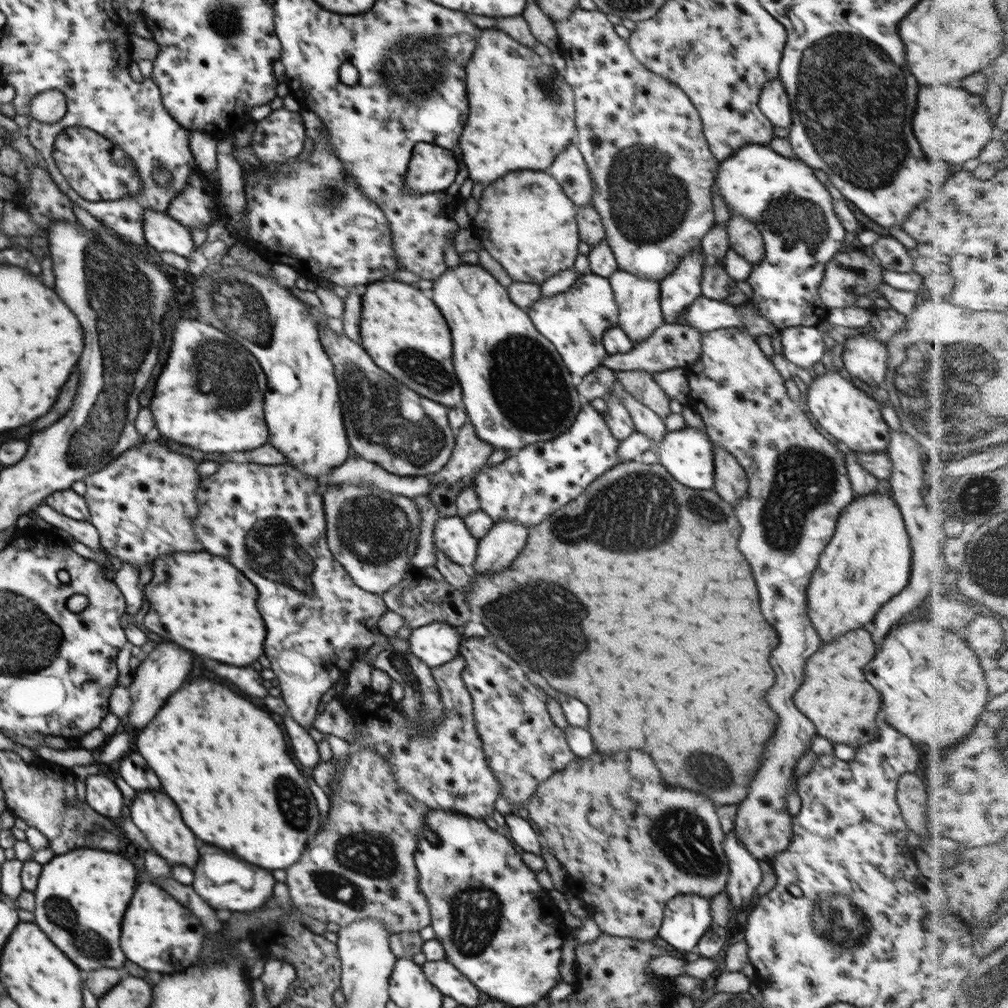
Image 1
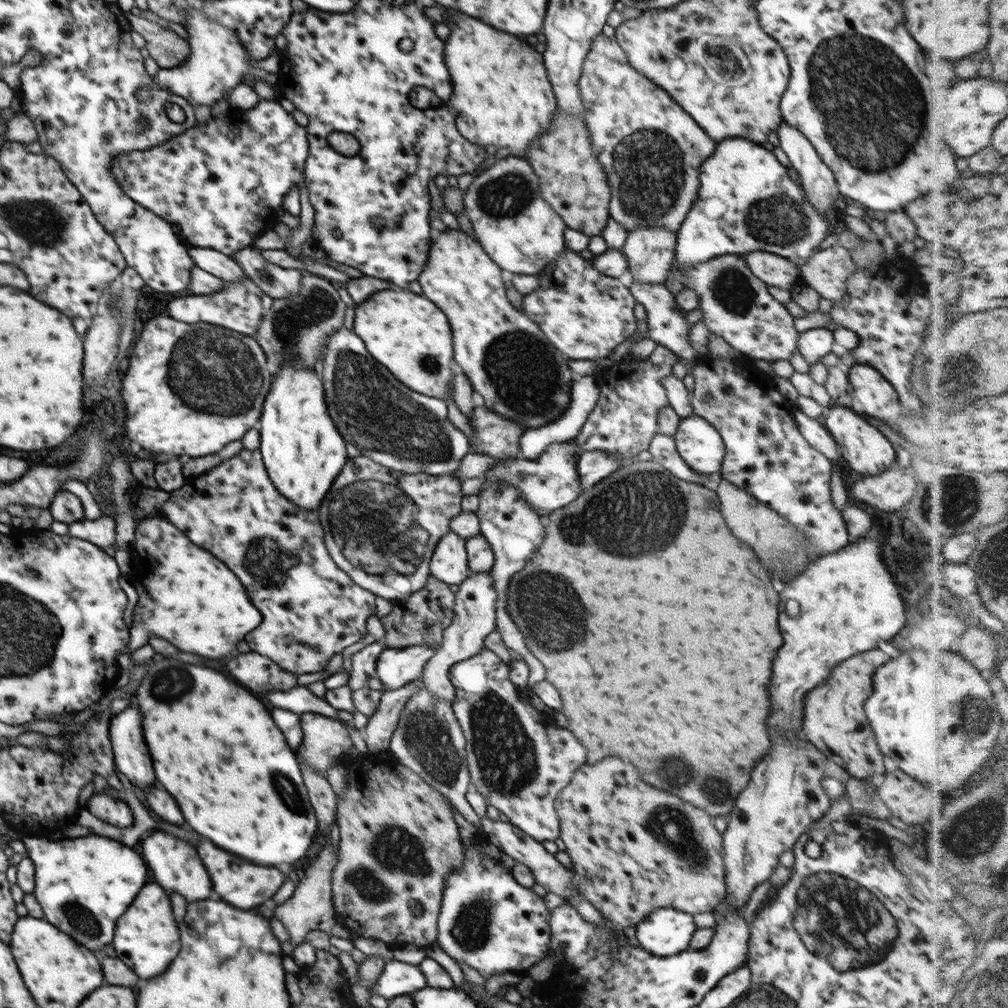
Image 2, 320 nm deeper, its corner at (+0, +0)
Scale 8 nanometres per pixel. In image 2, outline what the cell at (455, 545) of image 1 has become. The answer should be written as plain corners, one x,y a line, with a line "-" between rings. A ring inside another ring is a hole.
447,532
434,548
429,574
446,585
462,585
471,574
465,539
455,532

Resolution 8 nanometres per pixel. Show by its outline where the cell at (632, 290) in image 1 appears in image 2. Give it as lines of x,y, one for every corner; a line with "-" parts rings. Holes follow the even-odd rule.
636,228
627,233
627,239
621,248
629,262
629,272
634,283
663,284
671,273
675,260
677,233
666,228

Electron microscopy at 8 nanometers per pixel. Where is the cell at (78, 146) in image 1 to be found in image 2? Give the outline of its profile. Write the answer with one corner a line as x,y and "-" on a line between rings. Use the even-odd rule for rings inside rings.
261,99
250,110
231,108
225,114
212,115
206,124
198,123
160,146
116,155
111,171
132,200
177,226
190,246
212,248
230,257
236,251
252,246
257,234
272,231
277,226
276,212
282,208
282,200
290,189
301,184
306,159
305,128
296,124
292,113
286,112
279,100

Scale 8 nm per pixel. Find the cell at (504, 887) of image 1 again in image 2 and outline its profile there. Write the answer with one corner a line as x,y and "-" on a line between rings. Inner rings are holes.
462,841
464,864
447,878
438,919
438,944
458,964
465,962
485,978
501,972
527,974
529,968
543,960
549,952
551,928
548,919
551,912
542,897
531,888
518,884
511,869
504,867
496,858
492,861
479,855
475,849
477,844

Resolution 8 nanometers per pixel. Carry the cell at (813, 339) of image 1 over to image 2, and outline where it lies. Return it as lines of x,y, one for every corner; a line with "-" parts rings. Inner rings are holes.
821,326
799,333
797,348
809,365
821,362
823,356
834,351
833,333

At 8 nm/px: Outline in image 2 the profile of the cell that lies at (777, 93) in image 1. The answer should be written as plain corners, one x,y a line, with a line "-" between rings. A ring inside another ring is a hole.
786,121
778,125
777,135
780,140
780,148
786,153
792,168
797,171
797,181
804,191
806,200
820,213
834,216
842,204
842,194
839,191
834,173
829,166
820,160
811,142
799,130
788,125

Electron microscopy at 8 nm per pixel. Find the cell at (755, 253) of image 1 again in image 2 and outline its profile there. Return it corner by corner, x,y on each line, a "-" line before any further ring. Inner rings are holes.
760,250
745,252
741,256
750,270
770,286
790,290
801,280
797,264
784,257

